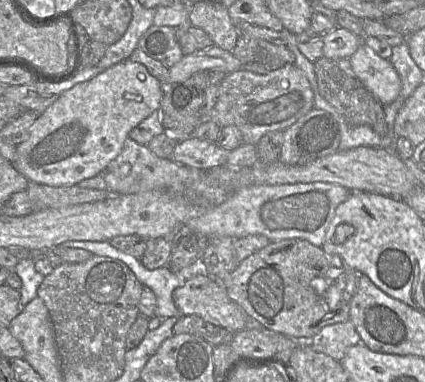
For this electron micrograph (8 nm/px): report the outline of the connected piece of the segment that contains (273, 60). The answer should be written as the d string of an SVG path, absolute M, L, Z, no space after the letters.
M239 34L232 53L240 61L242 70L261 75L295 62L295 56L287 46L244 34Z

